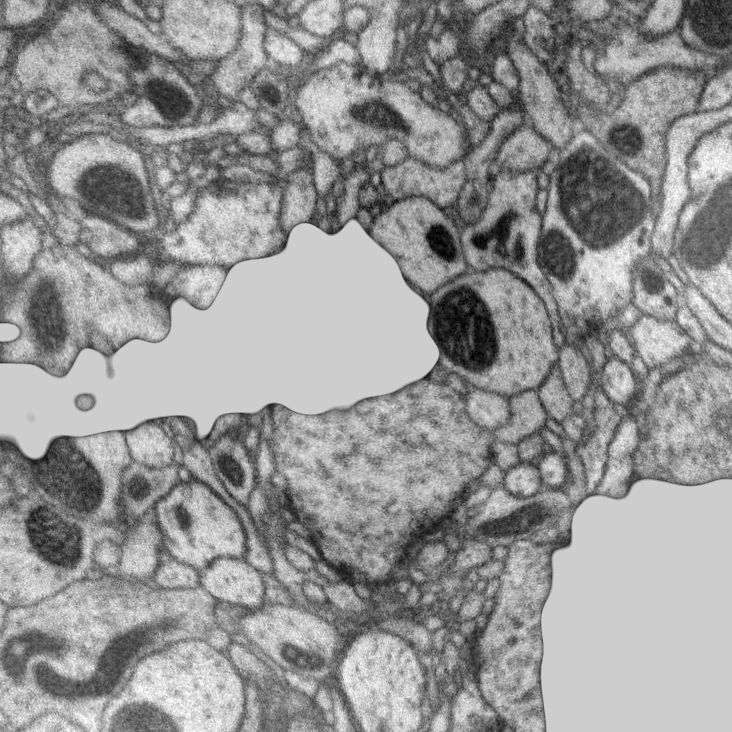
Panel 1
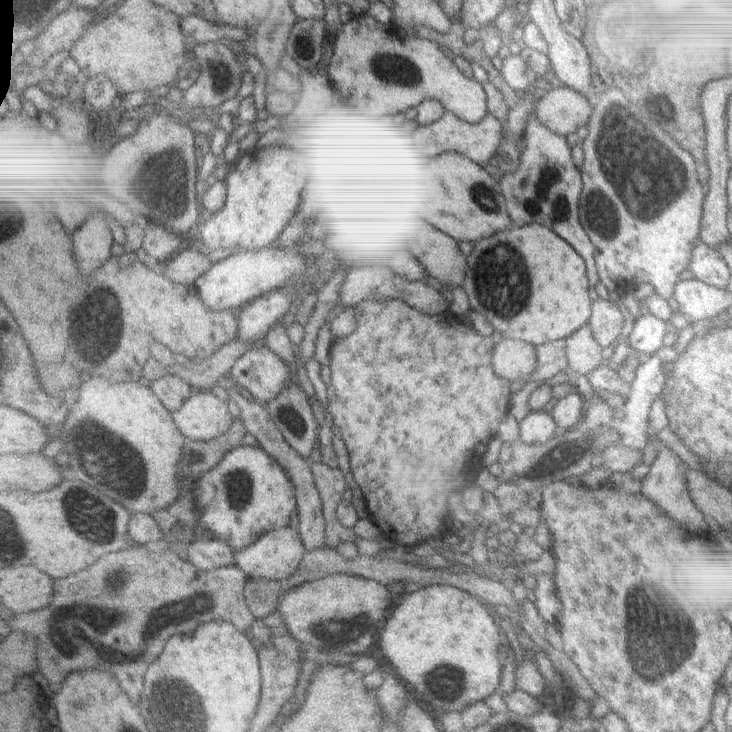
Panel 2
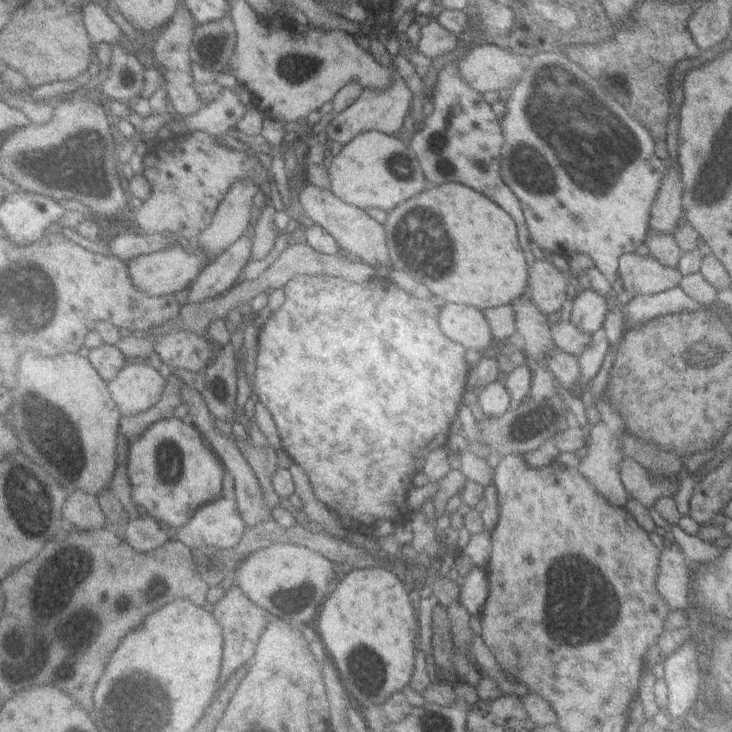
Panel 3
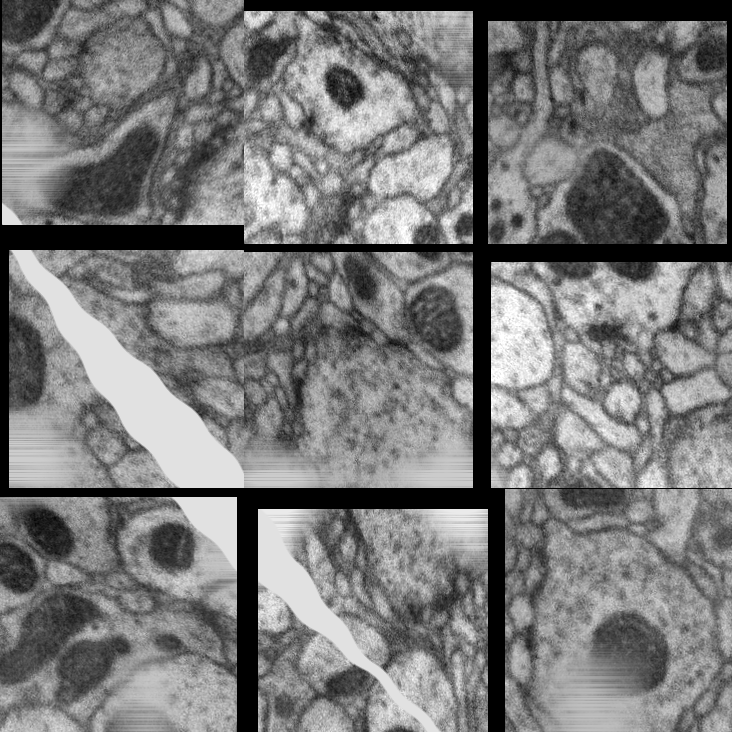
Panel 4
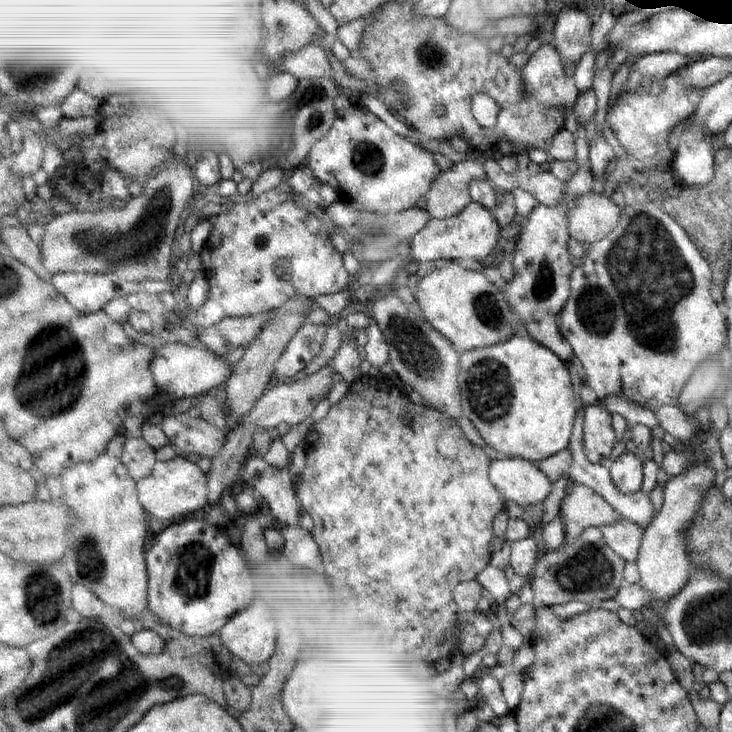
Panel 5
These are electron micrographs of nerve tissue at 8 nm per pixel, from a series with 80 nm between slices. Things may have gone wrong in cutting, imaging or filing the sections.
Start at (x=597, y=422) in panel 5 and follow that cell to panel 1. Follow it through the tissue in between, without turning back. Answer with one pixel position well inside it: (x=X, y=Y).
(x=578, y=373)

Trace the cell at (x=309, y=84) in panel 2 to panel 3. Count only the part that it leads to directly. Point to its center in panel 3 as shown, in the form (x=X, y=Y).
(x=218, y=118)

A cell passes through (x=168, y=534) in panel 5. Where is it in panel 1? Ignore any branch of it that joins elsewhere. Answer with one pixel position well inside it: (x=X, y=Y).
(x=197, y=523)

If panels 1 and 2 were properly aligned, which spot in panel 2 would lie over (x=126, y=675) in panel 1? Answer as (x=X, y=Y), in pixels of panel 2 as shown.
(x=157, y=648)

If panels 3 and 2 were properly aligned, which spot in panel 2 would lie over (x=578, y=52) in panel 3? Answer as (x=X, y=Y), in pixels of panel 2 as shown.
(x=636, y=84)

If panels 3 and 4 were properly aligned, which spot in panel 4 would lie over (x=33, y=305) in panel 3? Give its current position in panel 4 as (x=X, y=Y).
(x=21, y=373)

